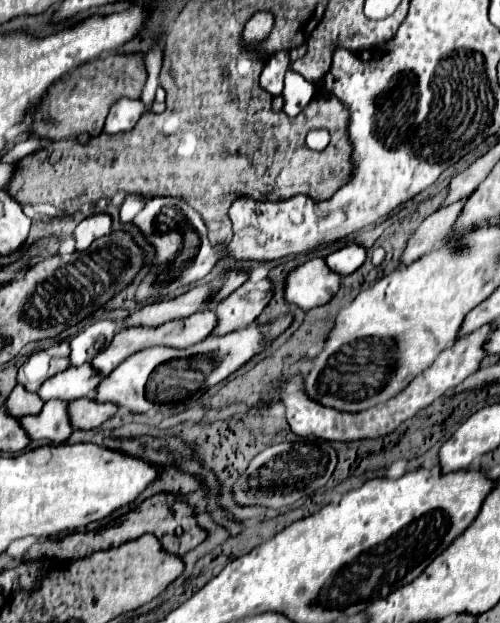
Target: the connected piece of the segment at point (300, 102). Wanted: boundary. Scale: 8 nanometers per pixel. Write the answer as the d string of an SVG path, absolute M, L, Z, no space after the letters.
M289 65L285 74L284 88L281 94L284 100L286 100L283 111L290 118L294 118L312 100L312 96L314 96L314 84L306 82L302 76L294 74Z

